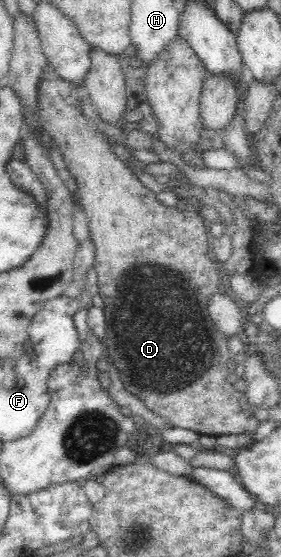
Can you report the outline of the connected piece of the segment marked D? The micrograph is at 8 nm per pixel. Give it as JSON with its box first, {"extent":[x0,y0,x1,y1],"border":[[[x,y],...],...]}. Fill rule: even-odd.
{"extent":[37,65,260,436],"border":[[[48,65],[43,71],[41,83],[38,86],[37,109],[39,110],[39,120],[42,122],[43,129],[45,129],[57,143],[72,177],[76,180],[77,191],[81,196],[80,204],[84,208],[88,220],[89,239],[94,242],[96,252],[93,267],[98,274],[97,286],[93,291],[99,294],[104,301],[105,337],[102,339],[102,342],[108,362],[118,370],[124,389],[138,397],[150,411],[153,411],[156,415],[165,419],[167,423],[171,423],[173,427],[191,429],[192,431],[196,431],[197,434],[213,436],[224,434],[253,434],[260,421],[254,416],[254,409],[248,405],[245,393],[236,390],[236,388],[227,381],[229,375],[227,364],[233,359],[234,355],[230,355],[230,351],[228,351],[229,338],[222,335],[222,332],[220,332],[215,326],[215,323],[211,320],[208,312],[210,297],[220,291],[221,278],[223,276],[214,259],[208,254],[208,228],[204,227],[204,221],[201,217],[196,217],[194,213],[183,210],[173,203],[163,204],[160,198],[156,197],[154,192],[142,185],[134,175],[135,171],[126,166],[124,161],[119,160],[116,154],[110,150],[108,139],[106,139],[104,134],[96,130],[94,125],[91,125],[90,121],[80,113],[78,110],[78,103],[80,103],[80,99],[77,97],[78,89],[80,89],[80,85],[76,86],[76,84],[72,84],[72,82],[66,82],[66,80],[60,78],[58,73]]]}

